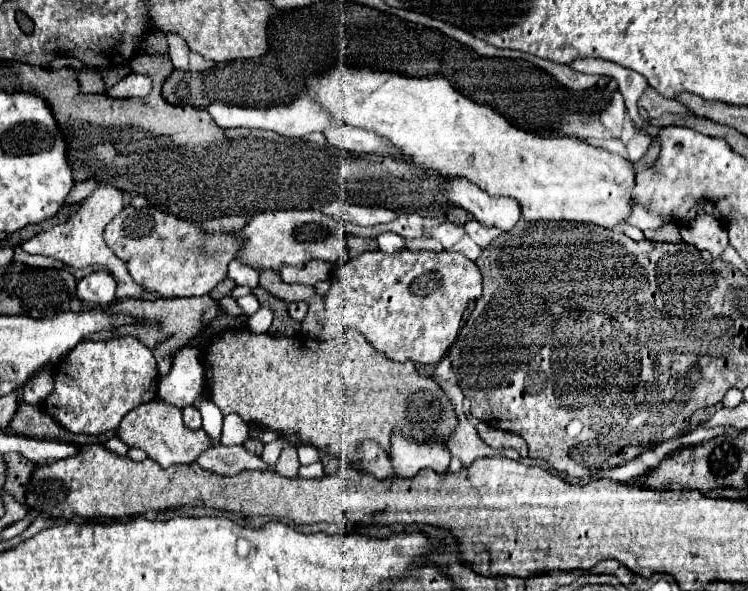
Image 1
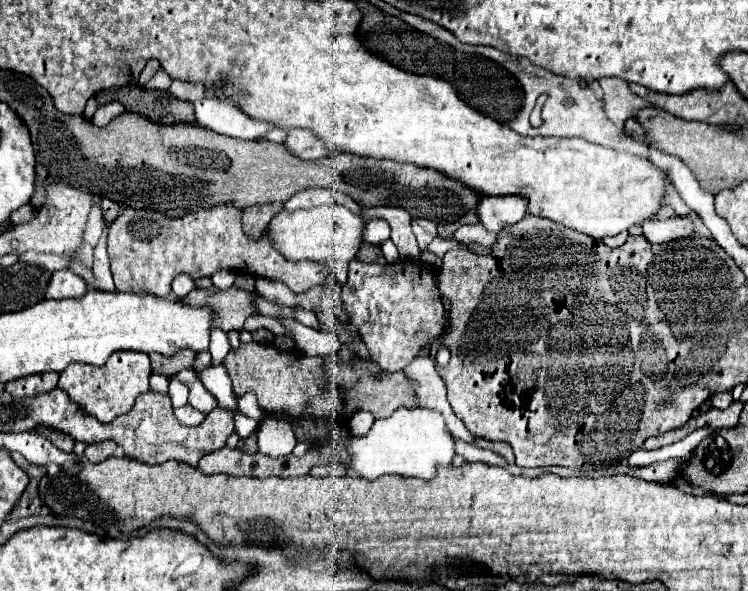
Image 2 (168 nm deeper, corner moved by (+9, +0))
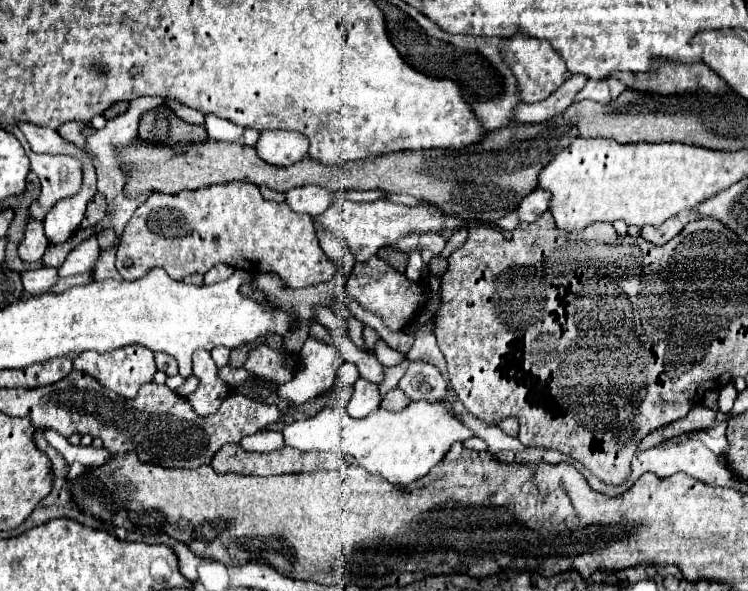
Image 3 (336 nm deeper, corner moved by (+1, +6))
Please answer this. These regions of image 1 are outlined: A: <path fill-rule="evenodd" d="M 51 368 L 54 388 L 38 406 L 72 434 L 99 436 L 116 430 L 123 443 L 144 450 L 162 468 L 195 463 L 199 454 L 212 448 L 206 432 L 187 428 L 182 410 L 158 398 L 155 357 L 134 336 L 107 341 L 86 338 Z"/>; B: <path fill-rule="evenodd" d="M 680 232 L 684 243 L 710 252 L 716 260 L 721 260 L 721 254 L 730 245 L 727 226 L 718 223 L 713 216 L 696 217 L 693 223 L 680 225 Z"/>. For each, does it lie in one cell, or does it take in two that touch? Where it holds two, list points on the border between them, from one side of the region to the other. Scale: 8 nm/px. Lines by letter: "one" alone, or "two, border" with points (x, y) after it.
A: two, border (157, 398), (142, 403), (129, 411), (121, 420), (116, 431)
B: one

